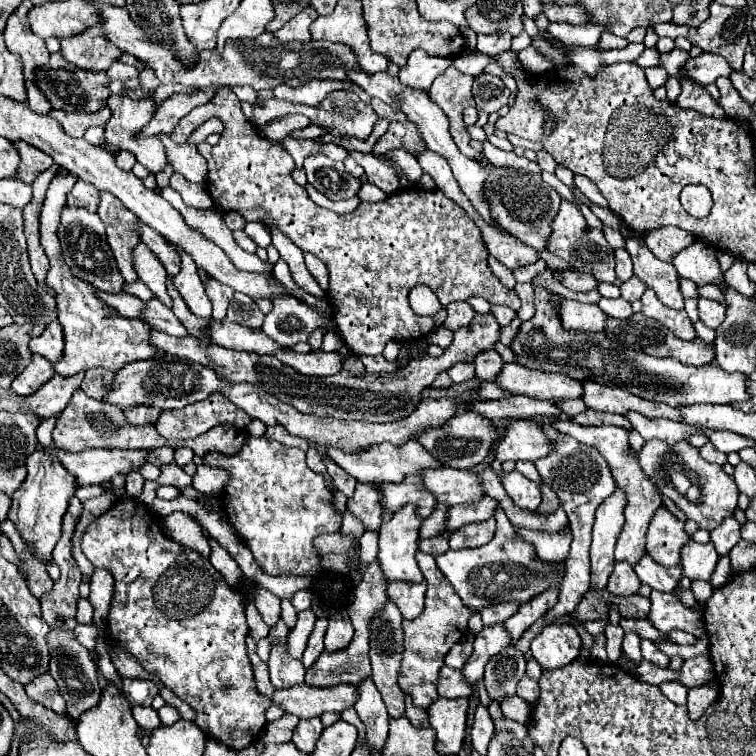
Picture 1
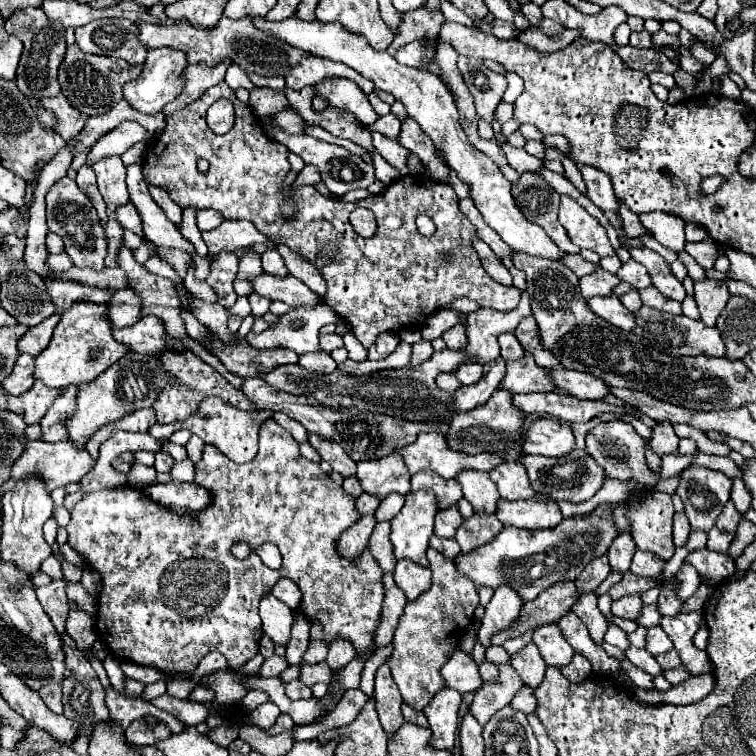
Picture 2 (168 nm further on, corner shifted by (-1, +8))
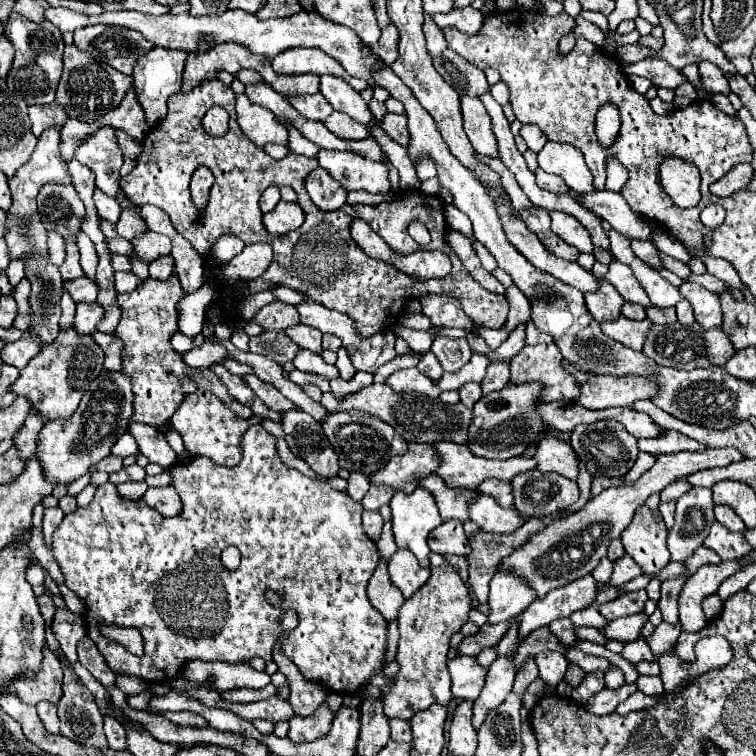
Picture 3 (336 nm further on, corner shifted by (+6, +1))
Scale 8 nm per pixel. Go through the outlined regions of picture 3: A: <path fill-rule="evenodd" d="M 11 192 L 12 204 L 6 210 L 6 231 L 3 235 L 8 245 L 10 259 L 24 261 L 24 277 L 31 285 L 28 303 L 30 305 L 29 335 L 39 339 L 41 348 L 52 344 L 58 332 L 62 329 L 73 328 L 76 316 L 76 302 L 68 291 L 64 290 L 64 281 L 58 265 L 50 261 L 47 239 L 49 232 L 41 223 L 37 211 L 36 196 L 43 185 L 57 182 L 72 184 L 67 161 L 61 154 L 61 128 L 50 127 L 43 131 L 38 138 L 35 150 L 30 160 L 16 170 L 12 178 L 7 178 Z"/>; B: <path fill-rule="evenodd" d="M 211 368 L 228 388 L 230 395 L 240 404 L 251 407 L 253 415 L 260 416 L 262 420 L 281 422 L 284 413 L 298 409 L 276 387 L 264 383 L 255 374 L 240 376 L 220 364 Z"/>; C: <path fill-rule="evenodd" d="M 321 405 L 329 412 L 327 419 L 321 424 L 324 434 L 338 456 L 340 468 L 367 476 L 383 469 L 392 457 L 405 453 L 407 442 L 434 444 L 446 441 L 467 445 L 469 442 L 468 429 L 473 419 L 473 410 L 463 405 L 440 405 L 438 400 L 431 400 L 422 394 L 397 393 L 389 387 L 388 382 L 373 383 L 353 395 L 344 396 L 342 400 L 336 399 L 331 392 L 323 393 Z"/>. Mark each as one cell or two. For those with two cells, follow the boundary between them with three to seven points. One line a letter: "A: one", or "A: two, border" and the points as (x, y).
A: two, border (64, 290), (59, 299), (60, 314), (57, 322), (61, 329)
B: two, border (242, 376), (242, 380), (265, 404), (282, 414)
C: two, border (329, 412), (350, 409), (367, 412), (385, 421), (406, 442)

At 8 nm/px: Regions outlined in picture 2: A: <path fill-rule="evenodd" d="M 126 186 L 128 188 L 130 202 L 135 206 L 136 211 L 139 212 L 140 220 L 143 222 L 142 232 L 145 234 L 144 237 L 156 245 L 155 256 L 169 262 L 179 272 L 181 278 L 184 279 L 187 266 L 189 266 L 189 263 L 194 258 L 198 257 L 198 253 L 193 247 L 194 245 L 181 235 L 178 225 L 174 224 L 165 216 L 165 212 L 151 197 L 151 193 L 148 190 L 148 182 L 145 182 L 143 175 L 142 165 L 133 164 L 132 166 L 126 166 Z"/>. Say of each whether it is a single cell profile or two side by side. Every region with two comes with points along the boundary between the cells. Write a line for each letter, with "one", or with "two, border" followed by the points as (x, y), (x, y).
A: two, border (156, 247), (165, 246), (182, 249), (193, 258)

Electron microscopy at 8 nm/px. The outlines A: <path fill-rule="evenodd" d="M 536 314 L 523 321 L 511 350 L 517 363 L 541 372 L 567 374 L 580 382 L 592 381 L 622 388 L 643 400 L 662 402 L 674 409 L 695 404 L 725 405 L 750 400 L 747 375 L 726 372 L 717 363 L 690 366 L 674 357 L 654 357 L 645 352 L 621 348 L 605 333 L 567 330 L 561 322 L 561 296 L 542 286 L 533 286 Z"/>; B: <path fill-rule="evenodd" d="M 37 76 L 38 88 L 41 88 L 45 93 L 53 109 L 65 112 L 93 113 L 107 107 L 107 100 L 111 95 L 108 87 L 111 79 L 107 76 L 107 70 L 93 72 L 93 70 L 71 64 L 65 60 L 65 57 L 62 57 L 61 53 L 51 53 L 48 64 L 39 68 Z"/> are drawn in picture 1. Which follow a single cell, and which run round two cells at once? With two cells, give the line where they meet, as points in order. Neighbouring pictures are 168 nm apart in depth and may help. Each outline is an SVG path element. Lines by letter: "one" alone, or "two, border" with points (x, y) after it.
A: one
B: one

